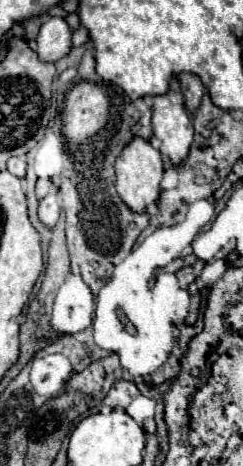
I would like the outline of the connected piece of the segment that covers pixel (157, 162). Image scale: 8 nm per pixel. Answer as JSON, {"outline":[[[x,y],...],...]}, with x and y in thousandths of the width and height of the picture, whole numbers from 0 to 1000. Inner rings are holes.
{"outline":[[[547,298],[481,337],[473,345],[473,376],[481,376],[481,414],[498,418],[506,436],[547,453],[547,457],[580,457],[605,453],[613,440],[646,436],[654,414],[663,414],[663,380],[671,380],[679,354],[671,354],[671,337],[646,320],[621,315],[613,303],[588,298]]]}

